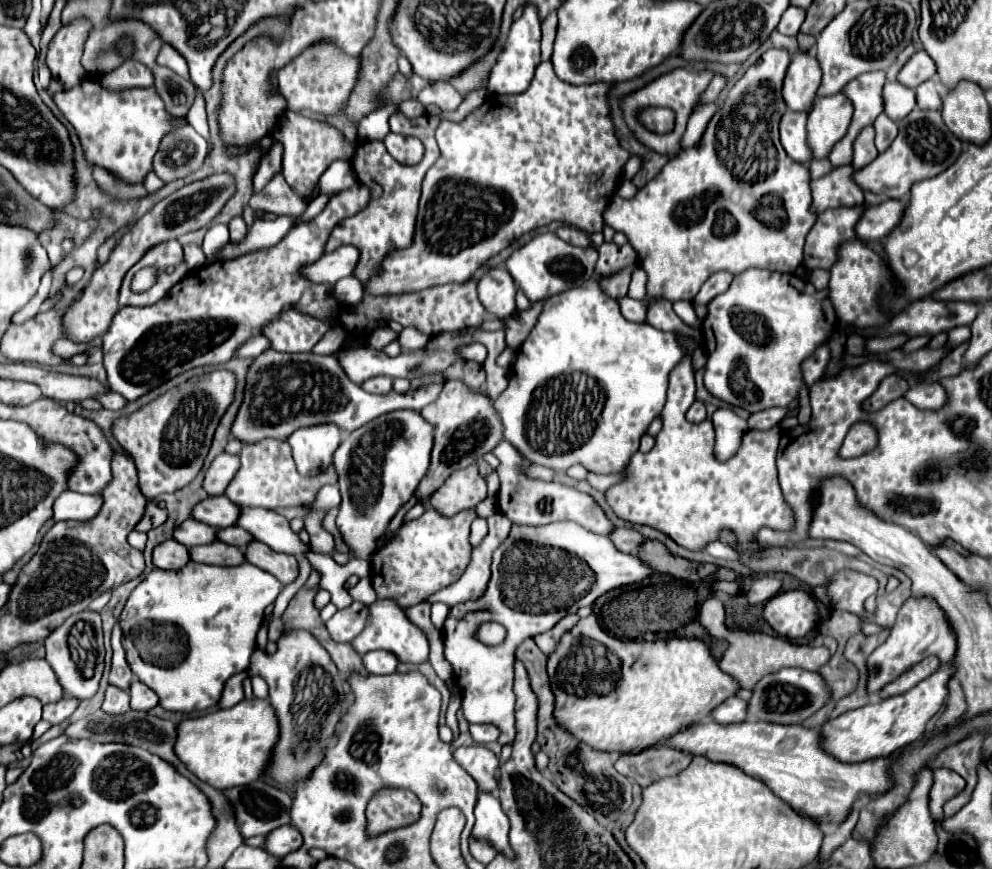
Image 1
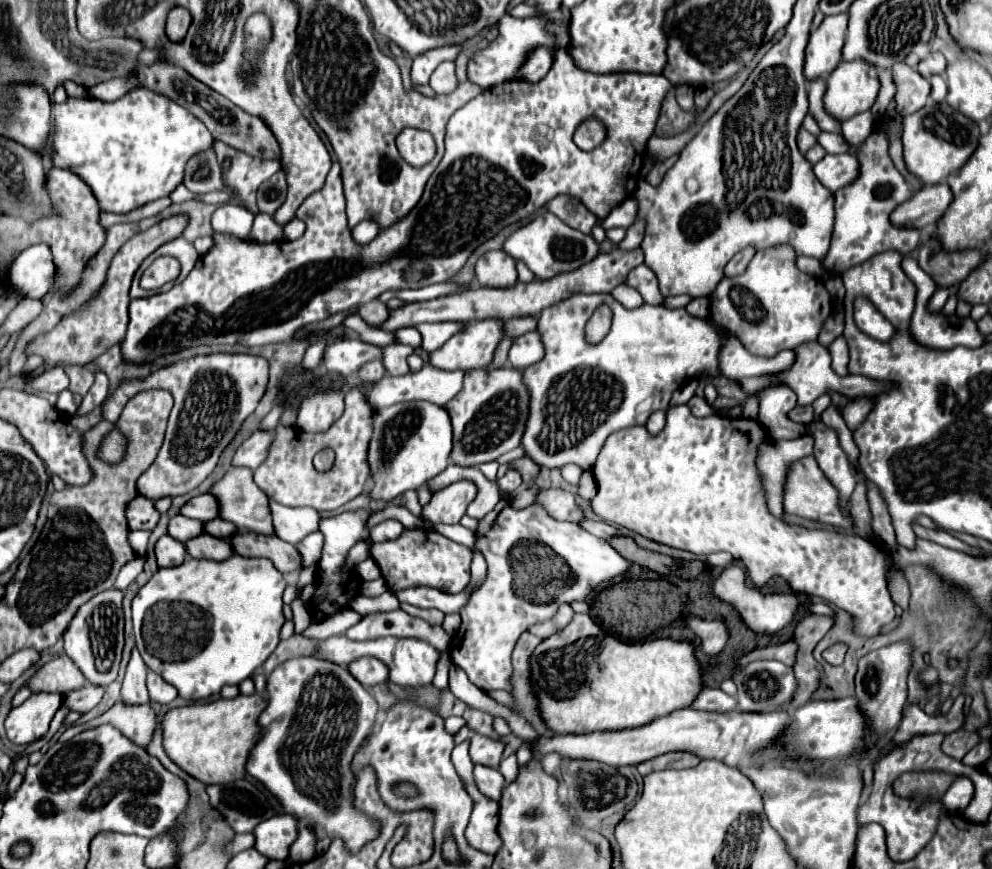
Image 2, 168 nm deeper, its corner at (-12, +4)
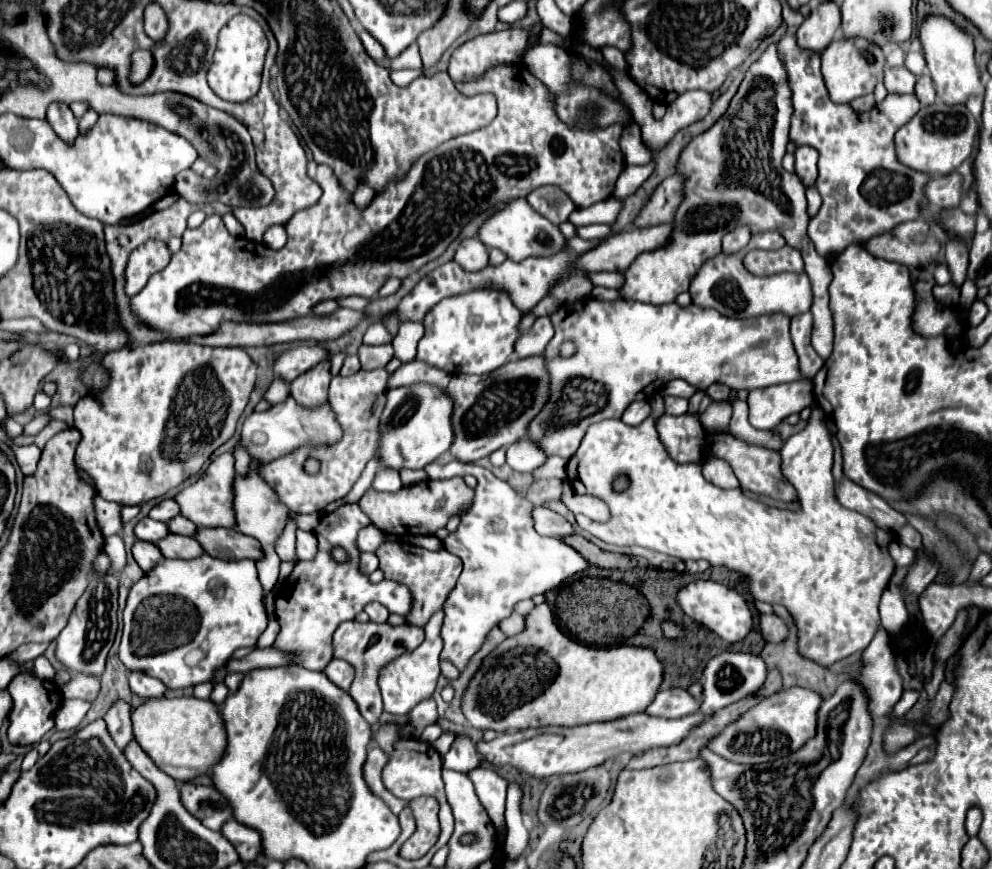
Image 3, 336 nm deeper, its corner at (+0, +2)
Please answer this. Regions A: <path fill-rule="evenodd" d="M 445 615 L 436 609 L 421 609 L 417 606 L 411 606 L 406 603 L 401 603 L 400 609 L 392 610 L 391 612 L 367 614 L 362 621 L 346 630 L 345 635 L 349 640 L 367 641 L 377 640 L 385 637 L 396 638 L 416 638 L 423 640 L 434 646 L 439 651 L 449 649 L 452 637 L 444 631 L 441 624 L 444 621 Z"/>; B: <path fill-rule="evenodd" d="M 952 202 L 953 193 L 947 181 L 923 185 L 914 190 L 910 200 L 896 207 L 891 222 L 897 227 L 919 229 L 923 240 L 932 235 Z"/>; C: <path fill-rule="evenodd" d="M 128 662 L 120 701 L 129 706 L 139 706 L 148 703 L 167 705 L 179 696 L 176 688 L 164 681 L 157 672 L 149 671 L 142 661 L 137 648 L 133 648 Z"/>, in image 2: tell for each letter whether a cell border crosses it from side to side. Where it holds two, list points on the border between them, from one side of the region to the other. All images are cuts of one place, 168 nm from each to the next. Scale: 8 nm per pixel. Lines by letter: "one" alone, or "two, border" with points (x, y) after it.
A: two, border (400, 609), (423, 618), (430, 623), (440, 625)
B: one
C: two, border (149, 671), (146, 674), (145, 685), (151, 701)

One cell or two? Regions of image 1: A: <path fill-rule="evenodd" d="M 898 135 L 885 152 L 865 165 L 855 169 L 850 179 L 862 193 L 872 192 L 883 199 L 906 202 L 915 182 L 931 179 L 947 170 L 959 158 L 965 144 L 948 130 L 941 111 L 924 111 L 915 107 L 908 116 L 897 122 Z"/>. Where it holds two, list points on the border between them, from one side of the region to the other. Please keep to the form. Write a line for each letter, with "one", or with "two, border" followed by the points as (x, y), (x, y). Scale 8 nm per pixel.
A: one

